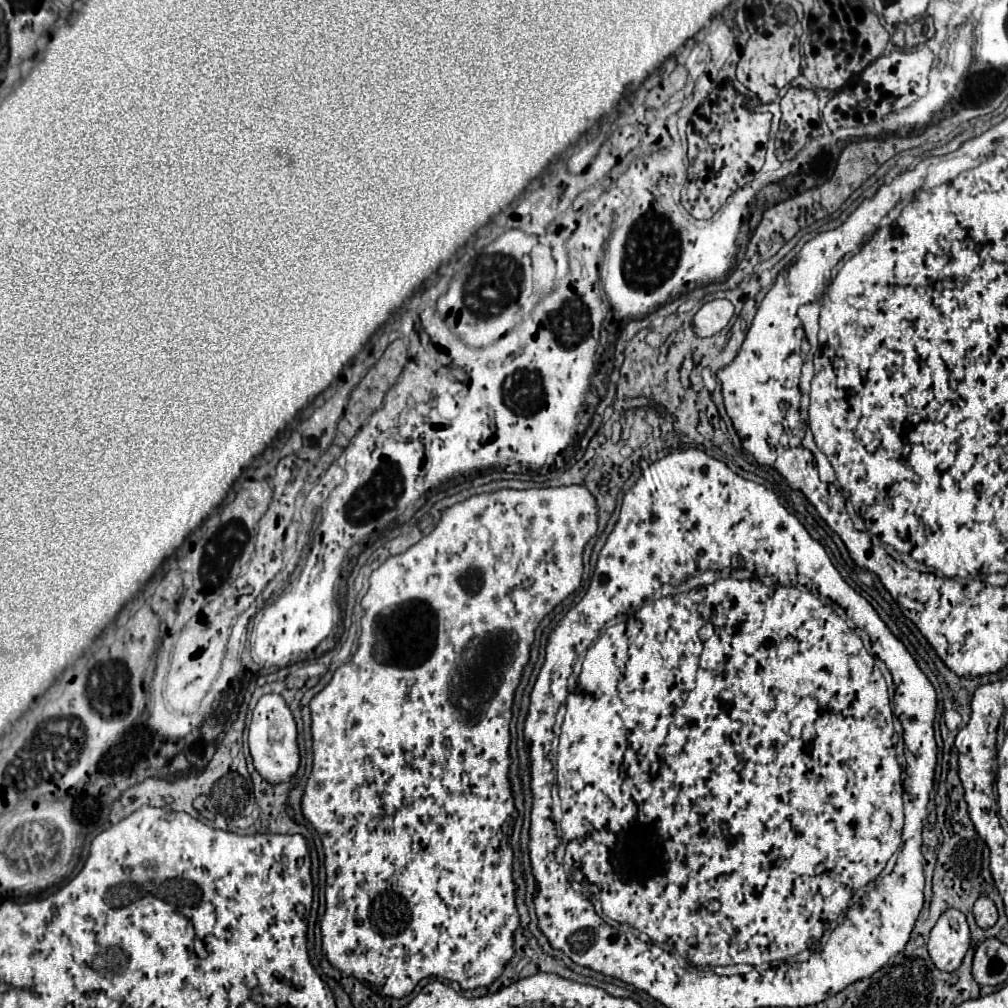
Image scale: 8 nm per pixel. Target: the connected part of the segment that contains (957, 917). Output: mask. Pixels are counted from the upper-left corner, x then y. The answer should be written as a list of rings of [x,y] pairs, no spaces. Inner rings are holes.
[[[947,910],[937,920],[927,942],[933,964],[943,972],[955,972],[971,944],[969,926],[959,910]]]

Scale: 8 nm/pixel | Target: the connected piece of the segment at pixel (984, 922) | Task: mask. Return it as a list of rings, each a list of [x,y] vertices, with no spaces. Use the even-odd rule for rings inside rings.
[[[979,898],[973,906],[973,916],[979,928],[991,928],[997,922],[997,908],[993,900],[989,898]]]

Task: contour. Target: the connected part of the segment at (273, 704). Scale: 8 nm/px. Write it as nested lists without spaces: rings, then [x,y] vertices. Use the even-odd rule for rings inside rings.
[[[265,694],[259,698],[249,724],[249,752],[251,752],[255,770],[269,784],[289,782],[297,774],[301,764],[299,746],[297,746],[297,724],[283,696]]]

